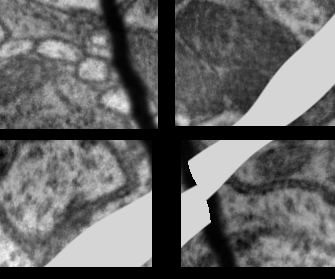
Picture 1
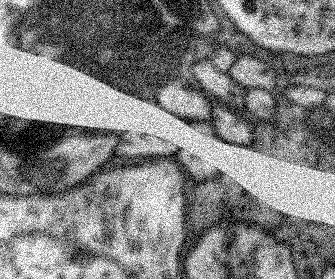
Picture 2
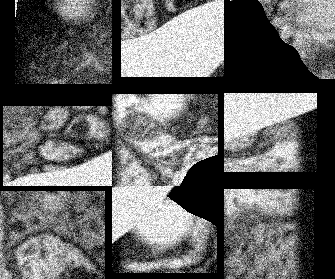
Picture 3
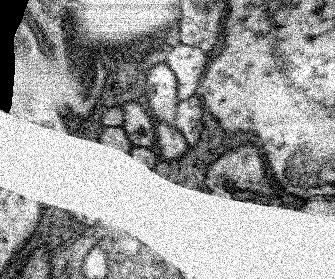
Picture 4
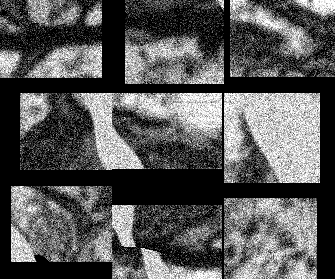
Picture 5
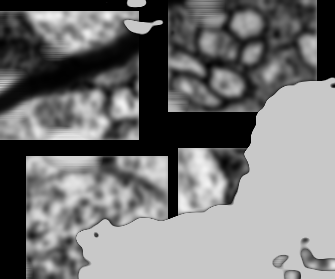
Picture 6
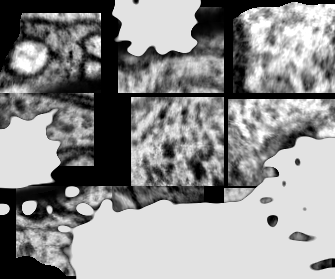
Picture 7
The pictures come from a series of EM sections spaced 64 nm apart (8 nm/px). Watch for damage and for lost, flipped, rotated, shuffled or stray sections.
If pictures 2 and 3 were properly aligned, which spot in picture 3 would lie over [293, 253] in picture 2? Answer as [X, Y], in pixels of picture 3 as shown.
[45, 230]

